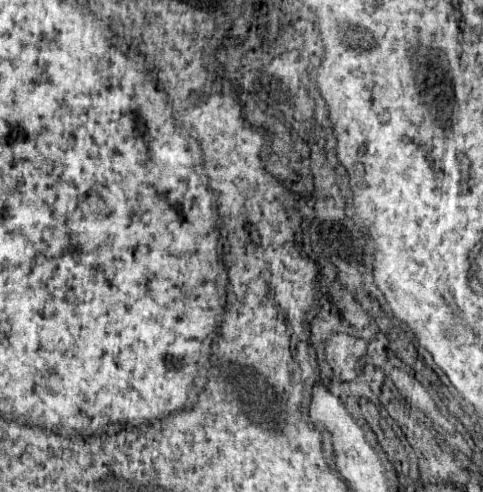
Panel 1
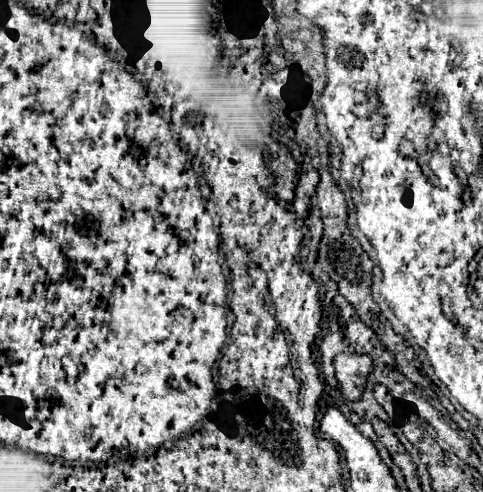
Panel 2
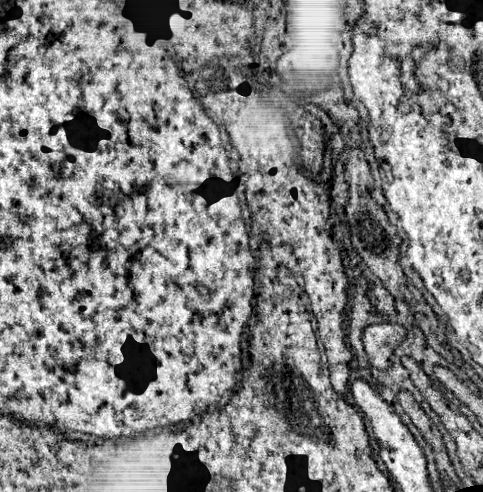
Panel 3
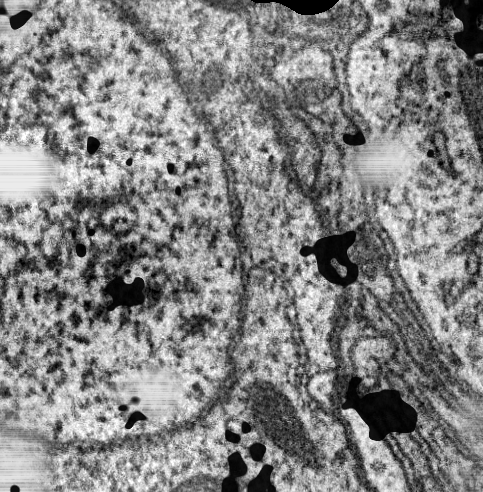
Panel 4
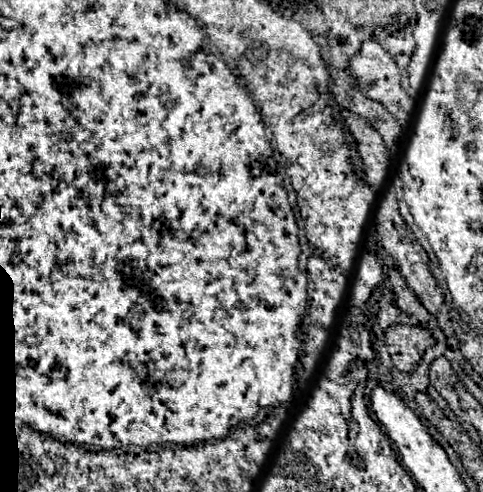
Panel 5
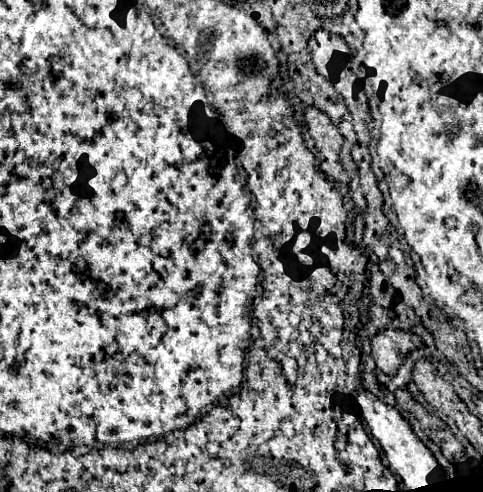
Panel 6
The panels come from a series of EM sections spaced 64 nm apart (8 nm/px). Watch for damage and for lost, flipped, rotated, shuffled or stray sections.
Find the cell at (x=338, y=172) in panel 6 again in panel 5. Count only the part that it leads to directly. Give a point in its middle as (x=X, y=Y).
(x=374, y=155)

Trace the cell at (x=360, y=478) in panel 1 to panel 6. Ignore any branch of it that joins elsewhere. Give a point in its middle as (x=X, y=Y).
(x=408, y=457)

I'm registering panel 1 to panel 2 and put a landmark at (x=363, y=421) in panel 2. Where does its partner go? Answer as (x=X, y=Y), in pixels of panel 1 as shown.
(x=360, y=404)

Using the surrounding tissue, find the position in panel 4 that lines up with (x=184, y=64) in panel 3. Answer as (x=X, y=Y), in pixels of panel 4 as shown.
(x=173, y=70)

